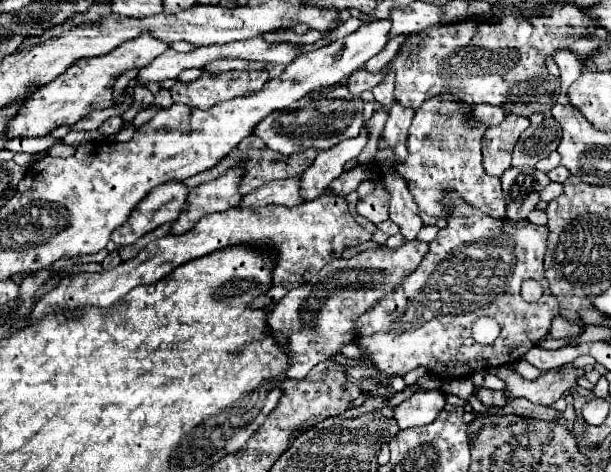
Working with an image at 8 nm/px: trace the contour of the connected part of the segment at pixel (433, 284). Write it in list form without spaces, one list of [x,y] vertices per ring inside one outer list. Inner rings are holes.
[[[450,196],[450,204],[454,204],[454,212],[448,216],[448,226],[430,242],[430,252],[426,254],[422,268],[402,280],[394,296],[386,296],[386,300],[380,300],[370,312],[362,314],[362,320],[358,320],[358,344],[370,354],[370,362],[374,362],[384,378],[392,374],[404,376],[416,366],[426,366],[436,378],[452,380],[466,378],[476,370],[486,370],[490,366],[498,368],[514,364],[550,332],[550,324],[558,316],[558,300],[550,294],[542,268],[548,228],[532,224],[530,220],[496,220],[484,216],[476,208],[462,204],[462,200],[454,200],[454,196]],[[526,278],[534,278],[542,284],[544,294],[538,302],[530,304],[520,296],[520,284]],[[480,316],[492,316],[502,326],[494,344],[482,346],[474,342],[472,324]]]

